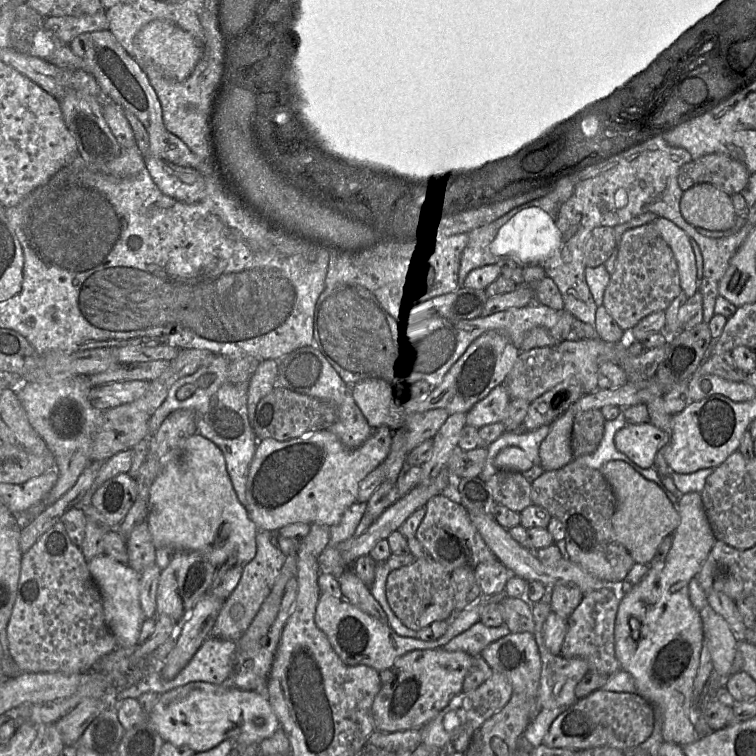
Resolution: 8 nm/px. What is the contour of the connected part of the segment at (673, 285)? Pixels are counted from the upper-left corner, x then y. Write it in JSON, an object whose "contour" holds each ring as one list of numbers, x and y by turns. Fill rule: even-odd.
{"contour":[[652,222,624,232,603,306,618,326,630,332,647,315,664,311,682,293,674,255]]}

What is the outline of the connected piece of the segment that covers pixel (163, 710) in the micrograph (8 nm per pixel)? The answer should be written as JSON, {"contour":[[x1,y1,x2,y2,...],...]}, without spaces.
{"contour":[[191,682,176,687,160,694,149,714,143,710,138,699,131,697,119,700,116,709,118,720,126,731,148,719,164,741,177,746,187,746,195,752,210,750,224,740,231,740,238,746,258,746,281,728,265,692,240,690,230,683,215,685,207,682]]}

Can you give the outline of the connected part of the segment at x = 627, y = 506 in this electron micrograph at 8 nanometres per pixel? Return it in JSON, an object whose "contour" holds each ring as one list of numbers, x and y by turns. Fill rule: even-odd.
{"contour":[[610,460,599,470,616,498,616,508,612,516,616,539,626,548,634,563,648,565,663,539,673,534,679,525,678,512,658,485,644,478,626,462]]}

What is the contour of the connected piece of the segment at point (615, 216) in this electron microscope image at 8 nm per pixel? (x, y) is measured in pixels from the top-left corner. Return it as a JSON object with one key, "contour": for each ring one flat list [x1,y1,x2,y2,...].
{"contour":[[662,135,645,141,597,163,572,176,561,179,555,189,538,200,511,209,496,220,470,231,458,273,459,287,474,269,496,264,499,266,541,265,557,285,564,302,564,310,577,320,594,326,597,305,585,277,585,245,593,229,616,227,650,212,658,218,673,222,694,241,702,258,702,278,698,292,702,296,703,322,713,315,718,286,729,263,755,225,746,223,738,232,723,238,708,238,698,233,680,211,683,192,677,181,680,168,692,161,687,150,669,145]]}

